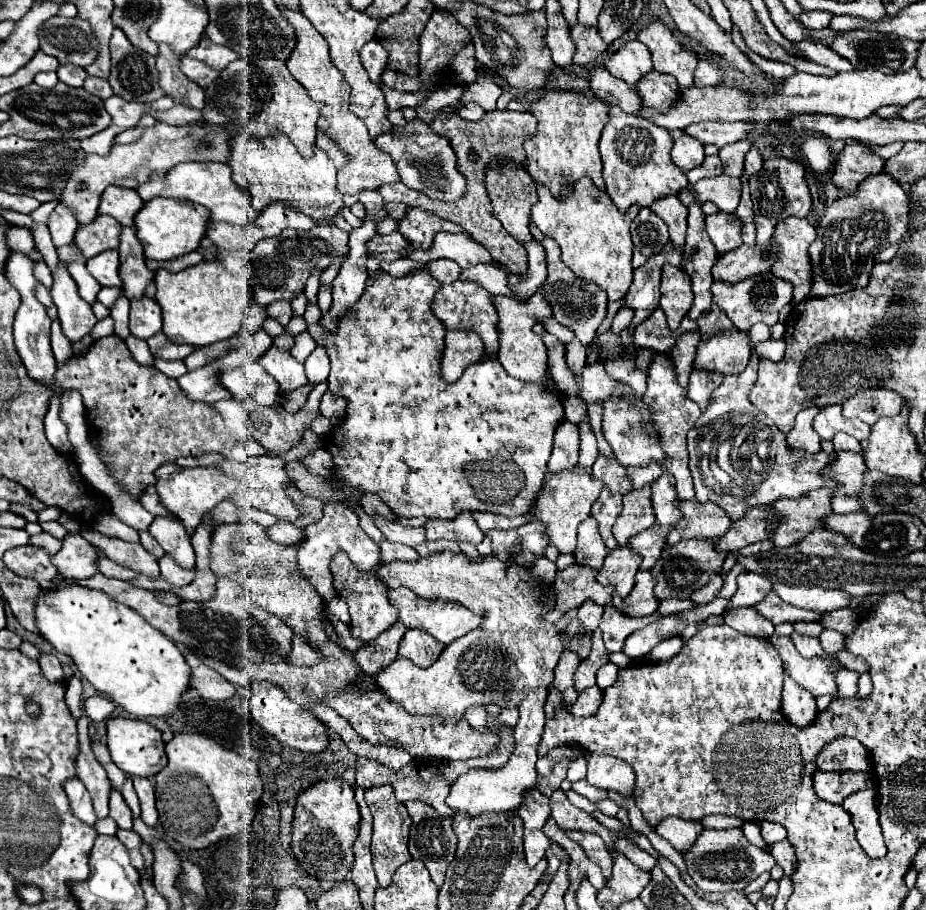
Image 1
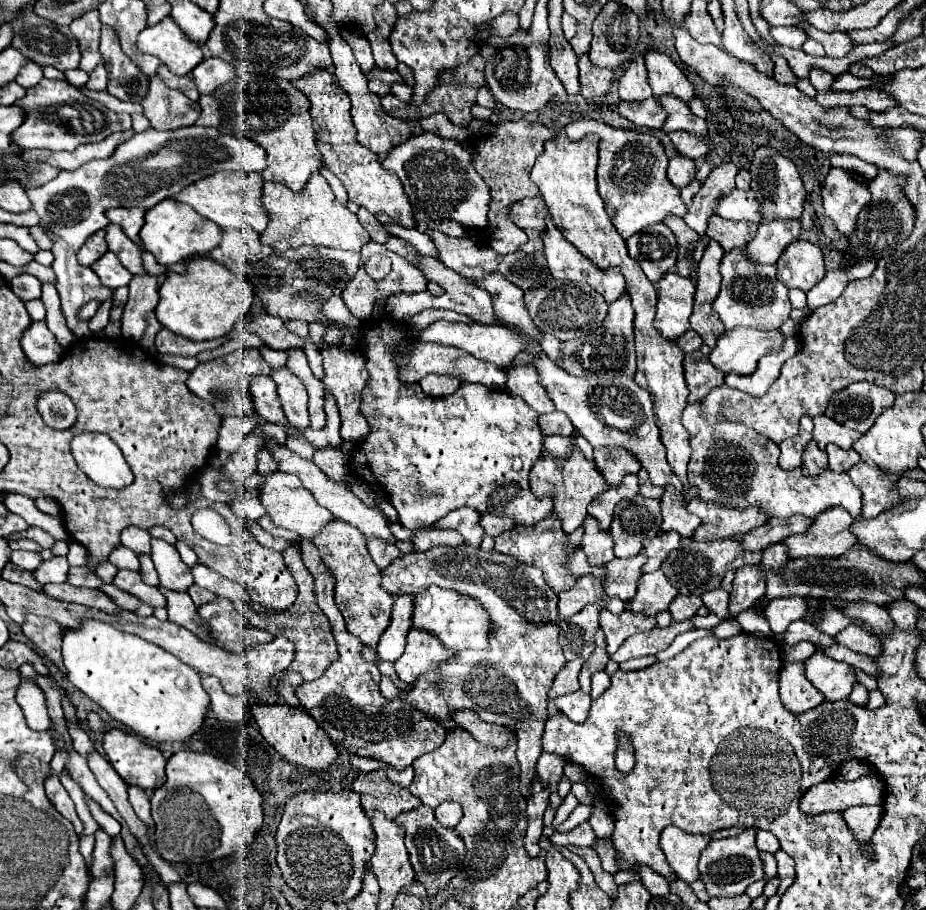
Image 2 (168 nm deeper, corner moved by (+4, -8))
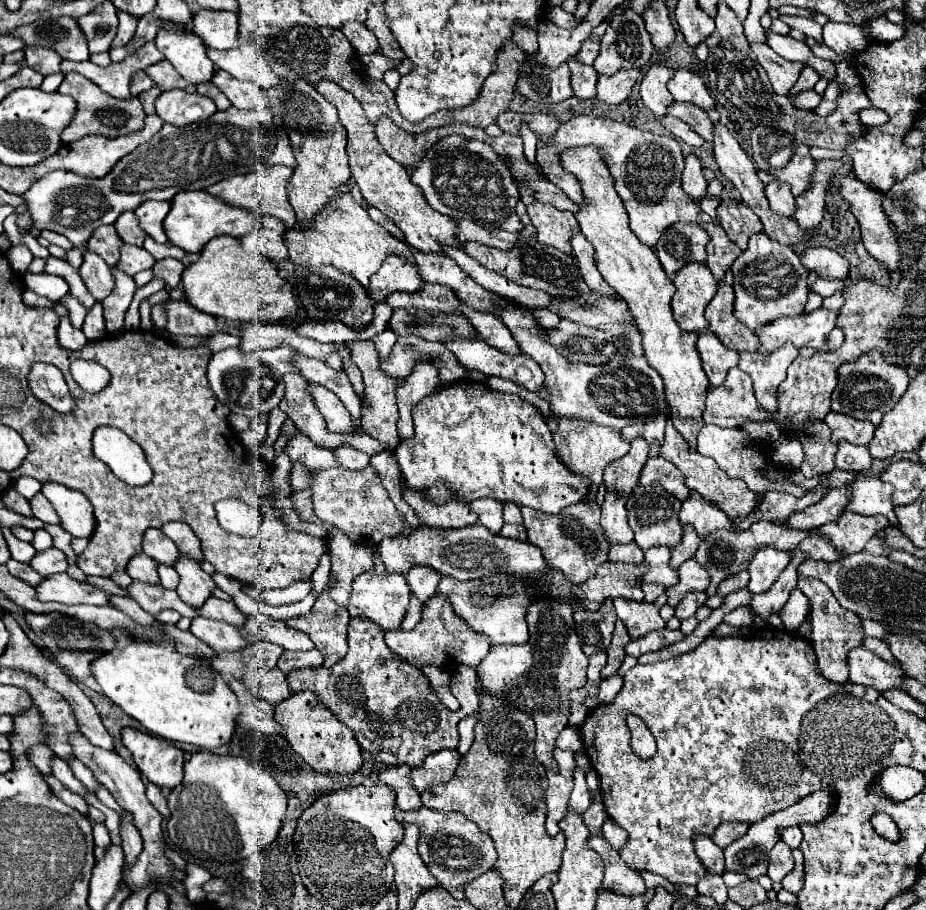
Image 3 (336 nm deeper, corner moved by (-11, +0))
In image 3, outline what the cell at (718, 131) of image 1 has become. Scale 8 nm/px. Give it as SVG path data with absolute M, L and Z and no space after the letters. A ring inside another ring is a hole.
M665 116L665 118L661 118L661 124L663 124L667 130L671 130L673 136L681 138L681 140L687 142L689 146L695 146L695 148L705 146L705 140L703 140L701 136L697 136L697 132L695 132L689 124L685 124L683 120L679 120L679 118L671 118L671 116Z

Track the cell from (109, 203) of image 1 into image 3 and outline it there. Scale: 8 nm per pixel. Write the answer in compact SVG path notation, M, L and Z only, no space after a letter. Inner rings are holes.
M149 200L149 202L143 202L143 204L135 210L141 228L143 228L155 242L161 242L161 244L167 242L167 236L165 236L165 232L163 232L163 220L165 220L169 208L171 208L169 202L153 202L153 200Z

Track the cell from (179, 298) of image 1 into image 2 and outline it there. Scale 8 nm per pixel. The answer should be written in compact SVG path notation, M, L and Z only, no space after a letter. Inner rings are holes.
M208 256L192 258L186 264L184 274L168 274L160 286L160 302L156 306L156 316L174 334L192 340L212 340L232 332L232 328L242 322L252 310L252 284L238 278L226 266L214 262Z

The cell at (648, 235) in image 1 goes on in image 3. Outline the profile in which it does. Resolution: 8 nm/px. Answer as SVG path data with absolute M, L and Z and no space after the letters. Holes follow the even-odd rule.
M673 224L659 238L655 254L667 276L673 276L683 264L705 260L707 240L709 236L699 224Z

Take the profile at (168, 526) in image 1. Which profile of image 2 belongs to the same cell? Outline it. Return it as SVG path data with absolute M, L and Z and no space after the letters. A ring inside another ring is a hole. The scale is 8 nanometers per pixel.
M154 538L152 540L152 560L154 560L154 566L158 570L160 584L164 588L170 588L176 592L188 590L188 586L192 584L192 572L180 560L180 554L172 544Z

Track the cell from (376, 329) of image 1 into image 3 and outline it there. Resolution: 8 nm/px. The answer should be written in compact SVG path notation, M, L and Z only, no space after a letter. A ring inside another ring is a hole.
M463 380L459 384L441 386L435 394L425 396L413 408L415 436L401 440L393 456L411 490L423 492L431 504L445 504L455 498L469 504L477 498L495 498L501 502L515 502L545 514L559 514L563 508L581 502L587 496L589 482L573 476L555 456L551 430L545 424L541 410L515 394L491 390L485 384Z

